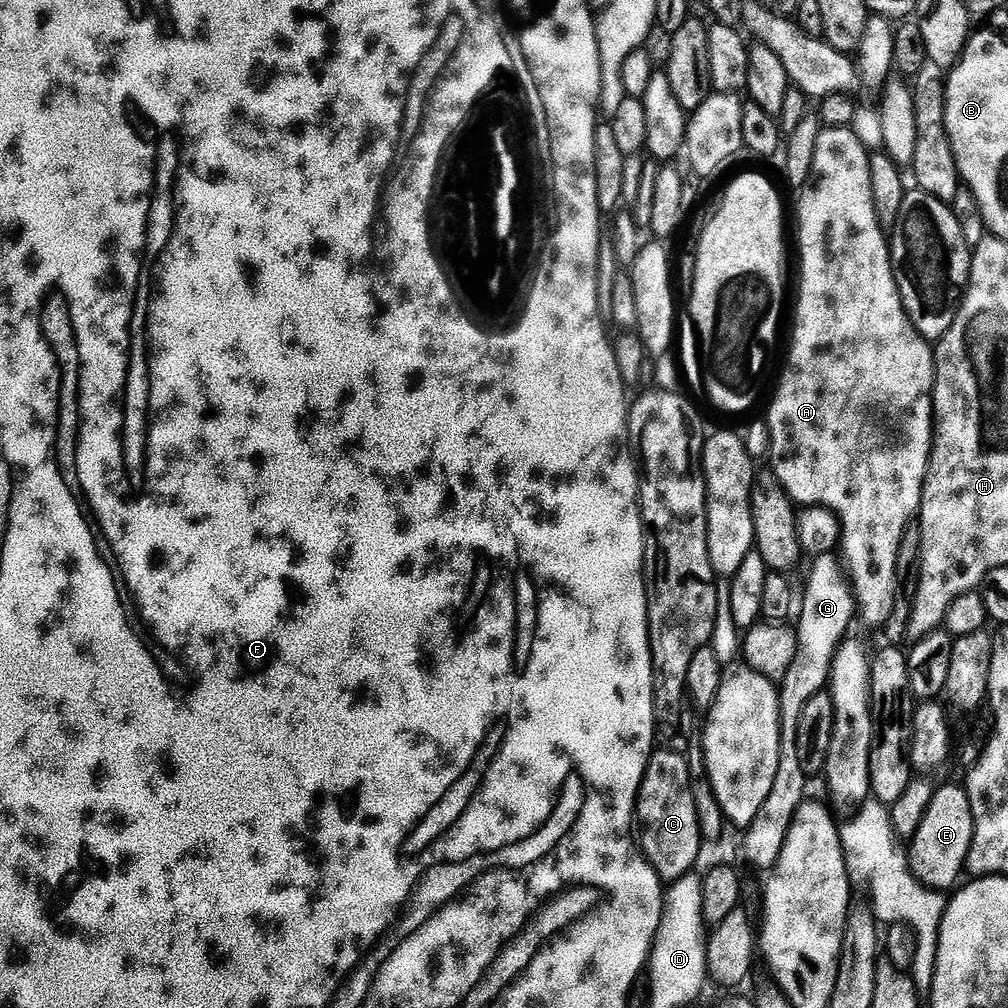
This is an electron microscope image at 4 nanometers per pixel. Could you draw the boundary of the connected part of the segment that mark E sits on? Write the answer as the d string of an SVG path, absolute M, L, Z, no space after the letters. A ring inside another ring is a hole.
M937 787L921 818L921 824L916 832L911 833L912 845L906 848L908 866L913 875L928 888L947 890L946 888L953 887L952 889L955 889L961 883L960 875L965 875L968 851L973 838L974 818L967 791L963 787Z

